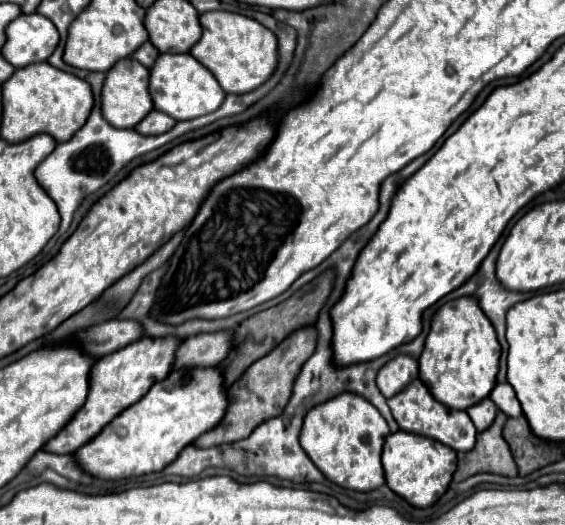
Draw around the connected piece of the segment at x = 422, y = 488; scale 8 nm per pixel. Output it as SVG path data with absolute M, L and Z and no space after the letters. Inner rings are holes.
M398 431L392 433L384 443L382 467L384 467L386 485L396 495L404 497L410 505L424 509L434 505L446 493L448 483L452 481L452 475L456 471L456 453L434 439Z

